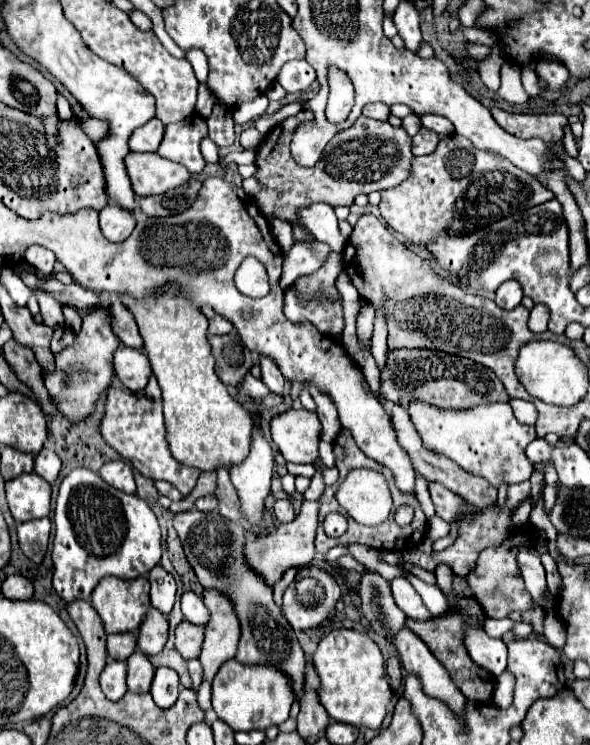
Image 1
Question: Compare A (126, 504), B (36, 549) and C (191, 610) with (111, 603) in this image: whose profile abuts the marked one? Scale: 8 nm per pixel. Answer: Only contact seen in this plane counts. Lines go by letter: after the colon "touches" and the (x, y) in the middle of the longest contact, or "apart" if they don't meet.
A: touches (115, 577)
B: apart
C: apart

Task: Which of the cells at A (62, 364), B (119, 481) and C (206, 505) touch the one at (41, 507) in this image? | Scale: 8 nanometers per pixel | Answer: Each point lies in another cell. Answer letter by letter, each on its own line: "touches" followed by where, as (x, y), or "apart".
A: apart
B: apart
C: apart

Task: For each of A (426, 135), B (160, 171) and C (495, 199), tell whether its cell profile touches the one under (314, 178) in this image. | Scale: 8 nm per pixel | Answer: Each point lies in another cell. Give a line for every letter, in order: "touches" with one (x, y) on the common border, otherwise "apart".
A: touches (411, 148)
B: apart
C: touches (403, 180)

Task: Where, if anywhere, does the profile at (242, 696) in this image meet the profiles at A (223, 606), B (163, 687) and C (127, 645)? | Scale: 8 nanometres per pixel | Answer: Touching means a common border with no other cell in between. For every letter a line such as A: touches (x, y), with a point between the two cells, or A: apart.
A: touches (221, 666)
B: apart
C: apart

